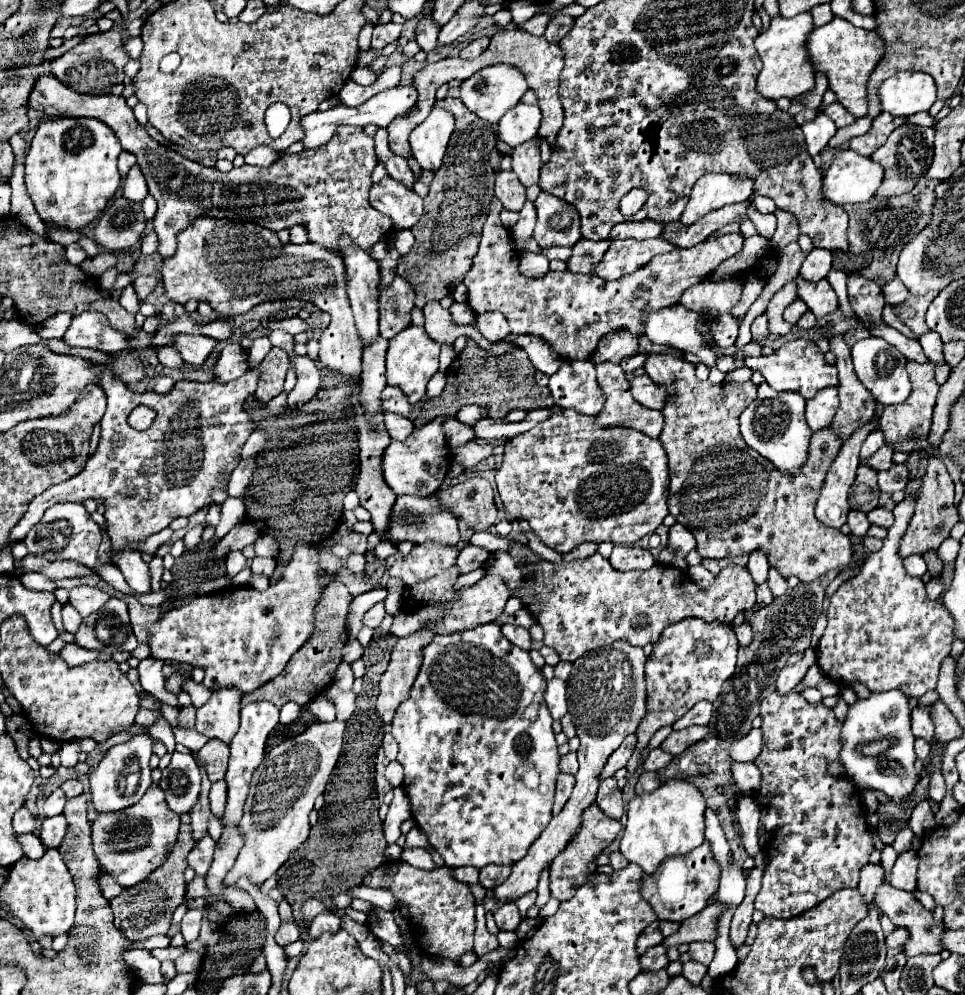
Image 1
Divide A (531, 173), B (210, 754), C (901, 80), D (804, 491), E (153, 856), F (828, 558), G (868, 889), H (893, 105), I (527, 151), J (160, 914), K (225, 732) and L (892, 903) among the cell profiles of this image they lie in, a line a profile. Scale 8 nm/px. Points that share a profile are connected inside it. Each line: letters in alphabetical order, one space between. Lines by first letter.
A I
B
C H
D F
E
G
J
K
L

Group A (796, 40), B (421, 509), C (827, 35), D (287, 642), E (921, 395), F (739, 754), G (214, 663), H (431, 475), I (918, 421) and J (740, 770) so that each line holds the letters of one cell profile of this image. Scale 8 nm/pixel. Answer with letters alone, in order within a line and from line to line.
A
B
C
D G
E I
F
H
J

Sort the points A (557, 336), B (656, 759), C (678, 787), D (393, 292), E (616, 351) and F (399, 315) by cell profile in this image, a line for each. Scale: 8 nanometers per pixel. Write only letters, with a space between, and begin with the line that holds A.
A
B
C
D F
E

